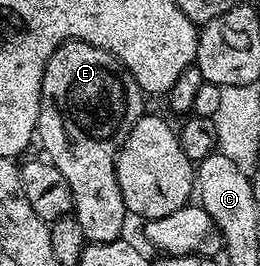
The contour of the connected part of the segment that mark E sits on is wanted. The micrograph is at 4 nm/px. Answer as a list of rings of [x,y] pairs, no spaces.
[[[65,42],[46,61],[40,88],[36,138],[39,143],[42,141],[46,149],[45,157],[56,168],[60,168],[60,172],[64,172],[64,180],[68,180],[68,188],[72,188],[72,215],[79,221],[87,243],[117,242],[123,237],[122,229],[126,226],[128,211],[114,175],[114,162],[118,158],[122,141],[128,132],[132,132],[136,120],[142,118],[142,98],[144,91],[138,87],[122,61],[104,48],[96,48],[87,42]]]

